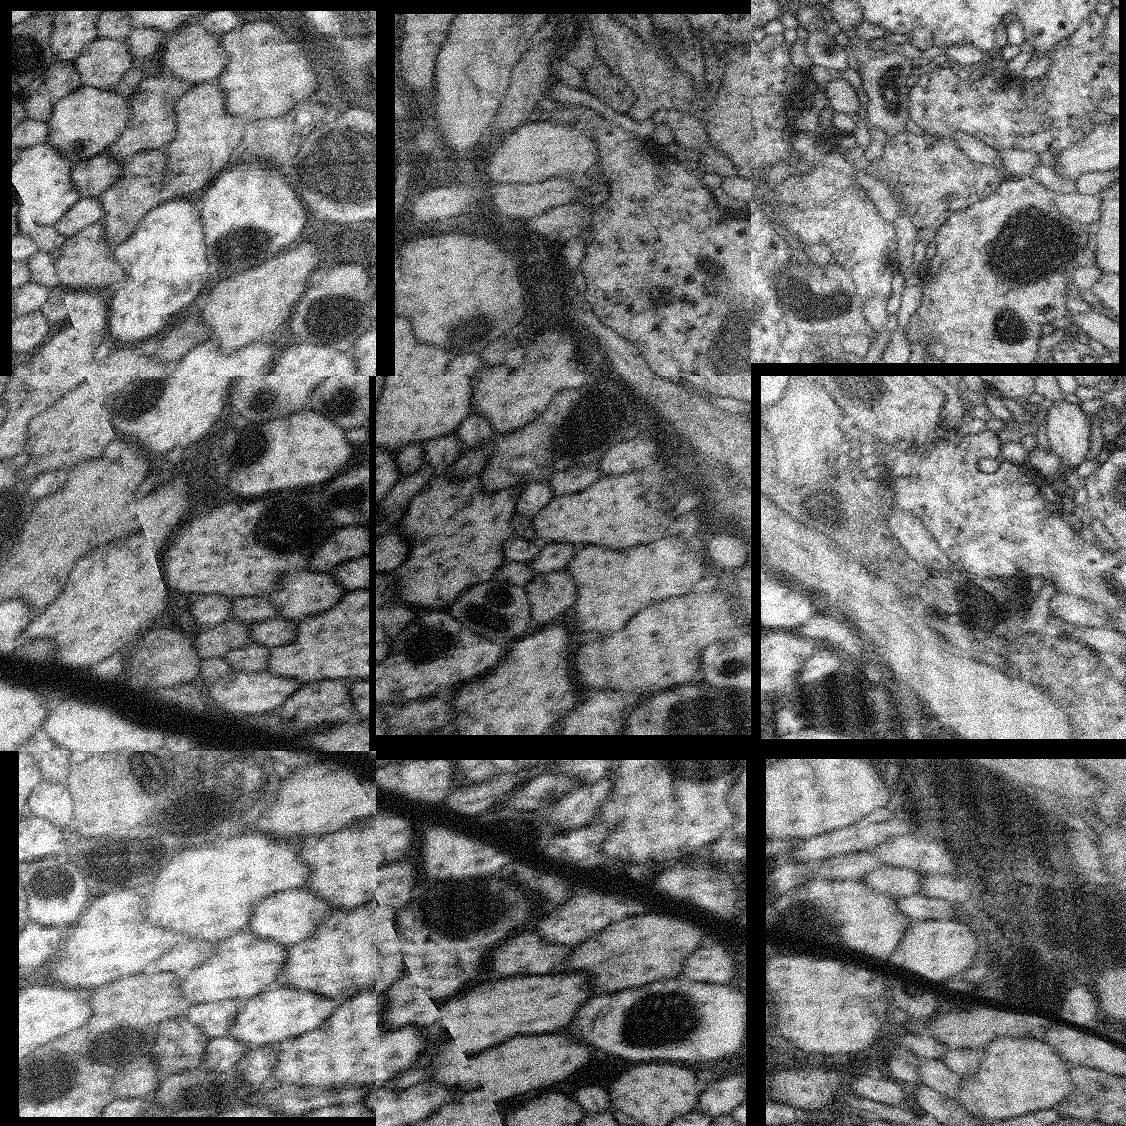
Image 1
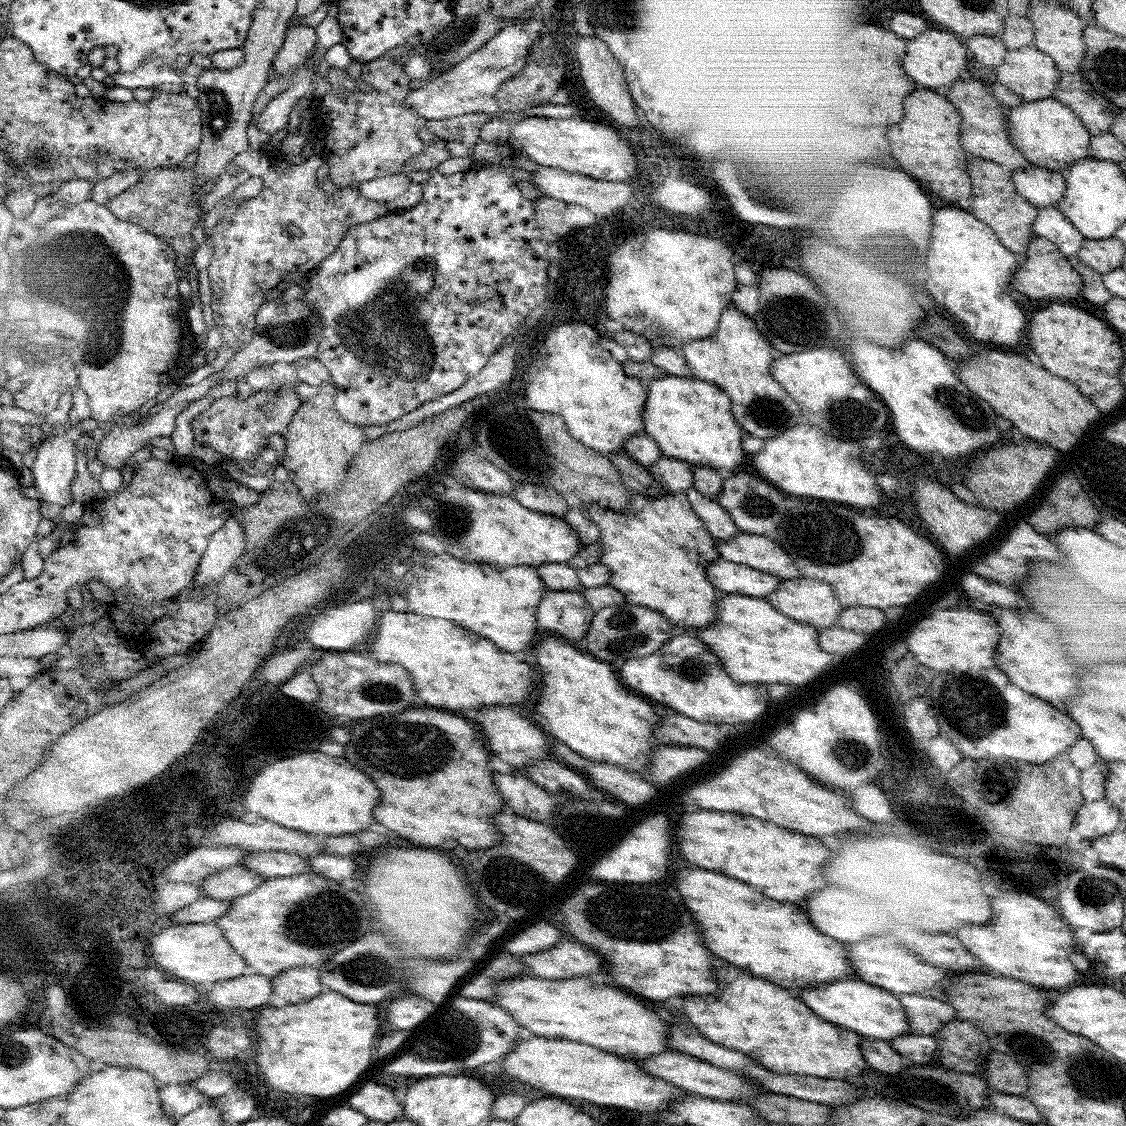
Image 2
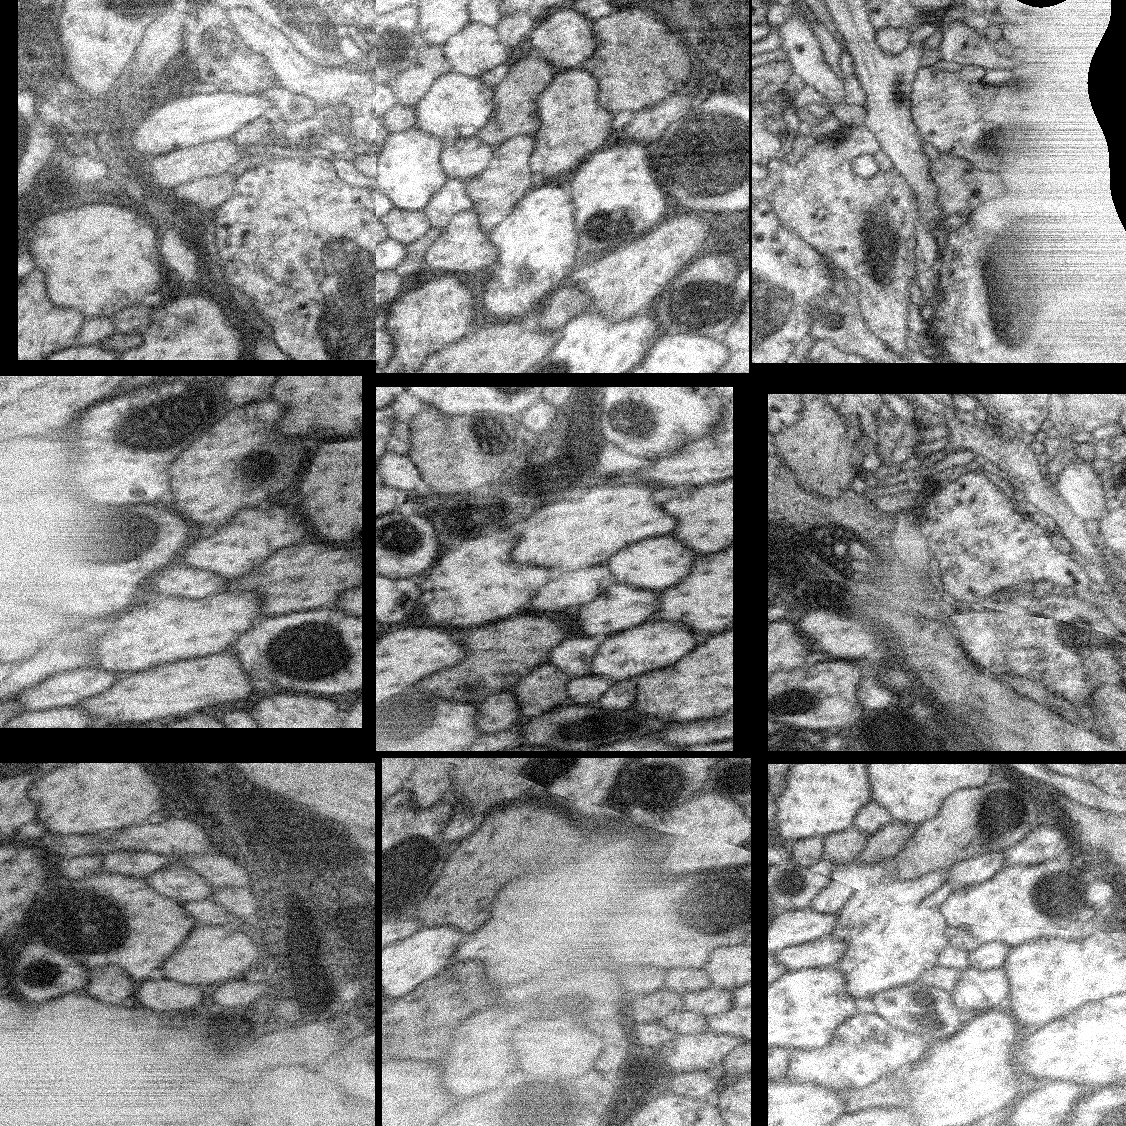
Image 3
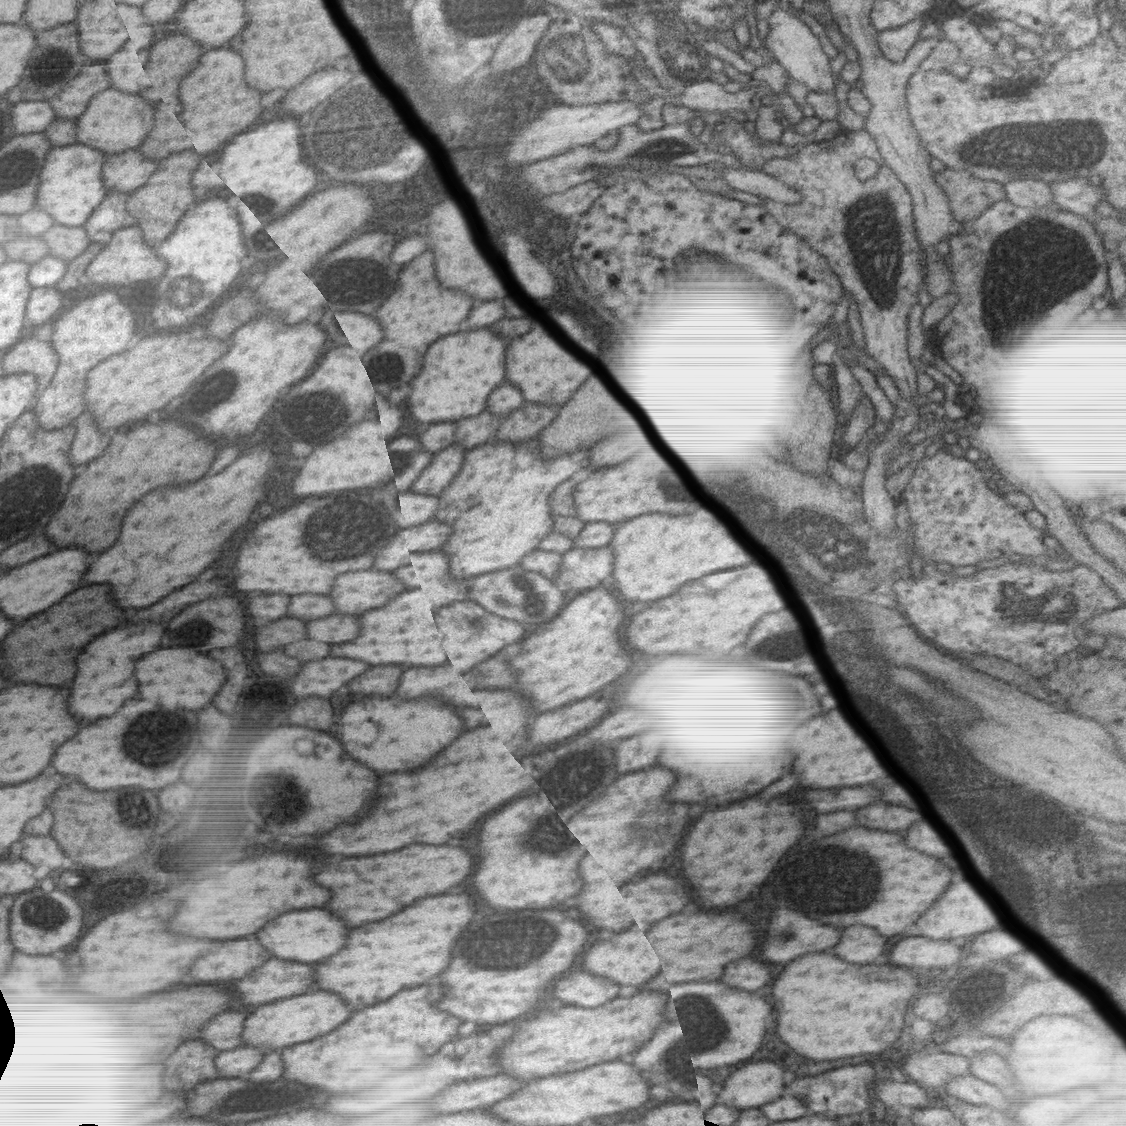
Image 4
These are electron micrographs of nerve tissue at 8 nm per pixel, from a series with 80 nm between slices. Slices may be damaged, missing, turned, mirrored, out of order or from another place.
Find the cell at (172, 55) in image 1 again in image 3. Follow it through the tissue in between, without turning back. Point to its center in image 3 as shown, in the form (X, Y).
(566, 40)

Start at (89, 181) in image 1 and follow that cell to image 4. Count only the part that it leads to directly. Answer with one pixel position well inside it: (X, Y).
(129, 171)

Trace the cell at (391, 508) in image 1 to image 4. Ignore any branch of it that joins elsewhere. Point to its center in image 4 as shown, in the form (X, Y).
(447, 466)

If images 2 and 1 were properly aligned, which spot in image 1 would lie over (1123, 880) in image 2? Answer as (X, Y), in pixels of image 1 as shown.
(30, 872)

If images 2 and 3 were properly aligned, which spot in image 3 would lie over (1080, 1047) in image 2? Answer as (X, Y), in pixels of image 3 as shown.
(414, 689)

